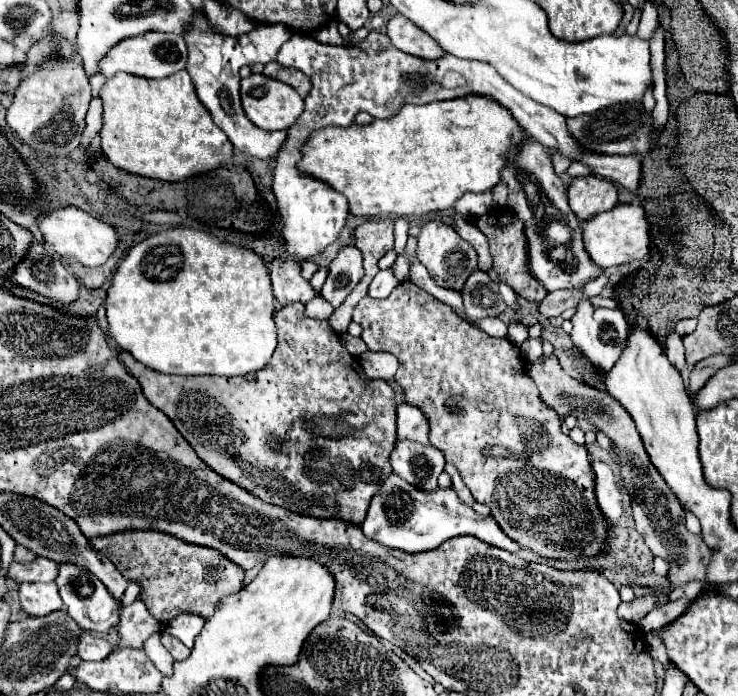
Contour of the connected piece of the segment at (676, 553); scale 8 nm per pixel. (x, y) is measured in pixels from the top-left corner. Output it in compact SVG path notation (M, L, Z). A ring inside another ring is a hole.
M555 353L529 365L527 371L529 371L531 379L535 381L535 385L539 387L541 399L551 409L555 409L559 417L573 415L573 411L575 411L577 417L587 419L591 425L597 427L597 431L601 431L601 433L597 433L597 443L599 443L599 447L603 447L607 451L611 449L615 453L615 463L619 469L621 483L631 497L631 509L633 509L637 531L643 533L643 539L645 539L647 547L653 551L653 555L663 557L669 563L667 579L675 587L681 587L691 581L707 583L707 565L711 563L711 551L705 545L705 541L701 539L701 535L691 535L687 531L685 509L681 507L675 493L667 487L667 483L655 469L655 465L651 465L651 459L643 447L641 435L637 433L635 421L627 413L627 409L623 409L623 405L615 397L607 395L605 391L599 391L591 385L585 385L585 383L569 377L561 369Z

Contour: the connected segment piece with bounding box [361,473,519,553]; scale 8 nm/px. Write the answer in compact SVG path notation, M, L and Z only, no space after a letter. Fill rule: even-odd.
M391 473L391 477L383 481L381 491L377 491L375 499L371 499L361 529L369 539L377 541L379 545L389 549L399 549L405 553L431 551L443 545L447 539L461 537L461 535L473 535L489 545L501 547L511 553L519 551L519 545L499 529L493 517L477 515L471 507L461 503L461 499L453 489L439 489L435 493L427 493L415 489L407 481L399 479L395 473Z

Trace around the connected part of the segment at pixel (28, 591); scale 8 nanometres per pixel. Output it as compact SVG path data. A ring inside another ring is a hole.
M21 583L19 599L21 607L33 617L43 617L51 611L63 609L63 601L55 583Z

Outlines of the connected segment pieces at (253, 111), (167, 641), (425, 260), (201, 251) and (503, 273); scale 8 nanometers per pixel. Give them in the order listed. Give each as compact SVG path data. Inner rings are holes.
M251 73L247 79L241 79L241 99L243 99L243 109L247 117L257 125L267 131L279 131L279 129L289 129L295 119L303 113L305 103L297 95L297 91L283 81L275 81L263 73Z
M163 633L163 645L165 645L165 649L173 655L175 661L183 661L183 659L187 659L189 653L191 653L179 639L175 639L175 637L167 635L167 633Z
M429 221L423 225L419 233L419 261L427 267L429 275L435 279L437 285L461 291L463 283L471 275L471 271L477 269L477 253L475 249L455 231L455 227L445 225L441 221Z
M177 227L137 243L119 263L107 291L109 335L121 351L131 353L145 367L167 375L239 377L261 371L275 351L273 289L263 259L241 245L221 243L203 231Z
M503 211L503 217L495 217L495 219L487 219L483 217L485 221L477 219L477 227L487 235L489 239L489 249L491 249L491 255L493 255L493 269L489 271L491 279L493 281L505 281L507 285L511 285L519 295L527 297L529 301L543 301L547 291L543 287L539 287L539 283L535 283L531 279L531 275L527 275L527 253L525 253L525 235L523 235L523 223L513 217L511 213Z

